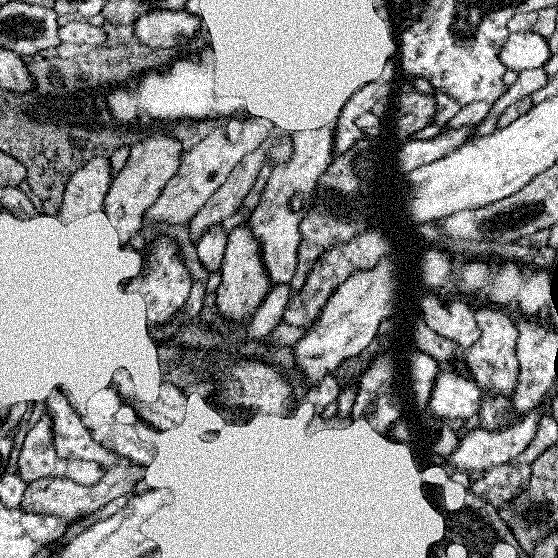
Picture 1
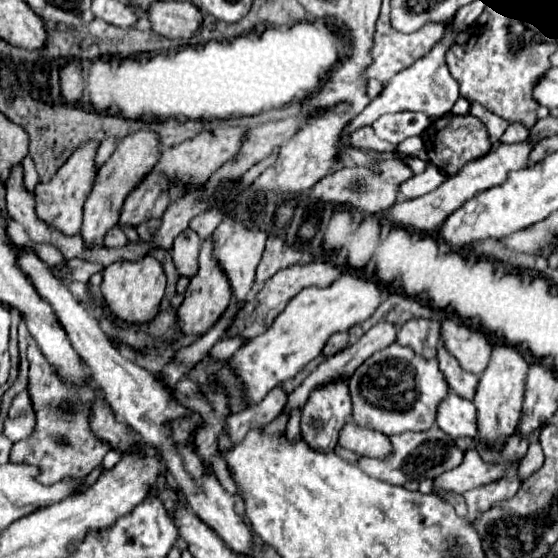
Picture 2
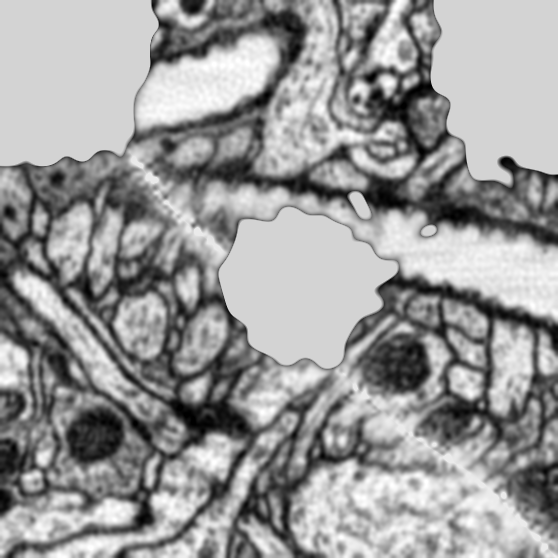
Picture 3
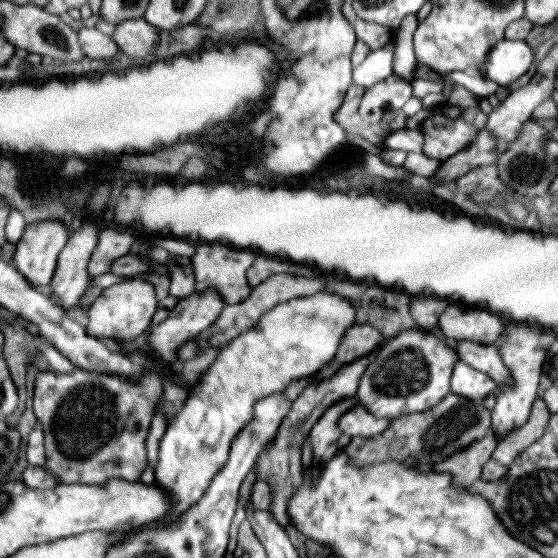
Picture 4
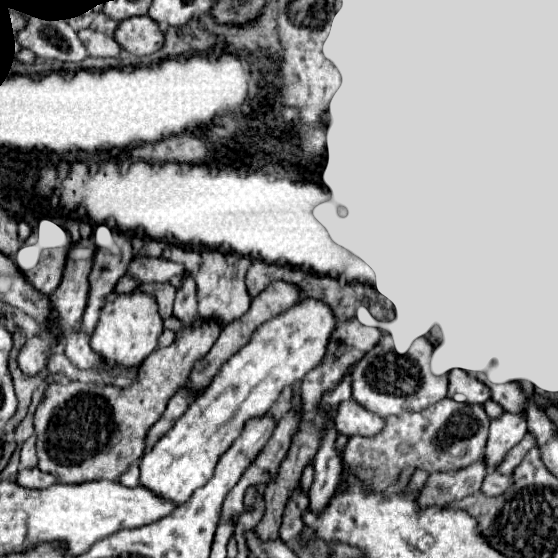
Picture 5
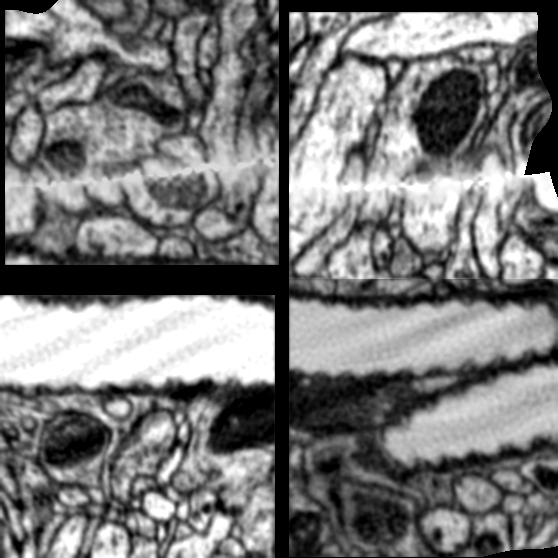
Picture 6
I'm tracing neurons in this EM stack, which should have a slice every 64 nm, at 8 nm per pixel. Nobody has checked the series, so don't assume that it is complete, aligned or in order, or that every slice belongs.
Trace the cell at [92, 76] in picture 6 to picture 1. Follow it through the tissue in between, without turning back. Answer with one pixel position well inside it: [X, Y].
[482, 450]

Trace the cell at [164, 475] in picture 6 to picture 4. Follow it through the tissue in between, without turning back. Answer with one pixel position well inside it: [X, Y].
[400, 140]

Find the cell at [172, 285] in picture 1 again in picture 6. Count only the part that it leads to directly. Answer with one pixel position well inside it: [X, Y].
[428, 215]

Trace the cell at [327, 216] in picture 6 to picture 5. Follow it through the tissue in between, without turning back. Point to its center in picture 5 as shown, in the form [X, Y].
[284, 350]

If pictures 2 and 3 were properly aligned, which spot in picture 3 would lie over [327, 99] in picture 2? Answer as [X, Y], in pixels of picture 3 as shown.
[298, 82]

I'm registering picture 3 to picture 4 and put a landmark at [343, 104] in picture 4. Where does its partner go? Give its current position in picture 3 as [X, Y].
[335, 93]

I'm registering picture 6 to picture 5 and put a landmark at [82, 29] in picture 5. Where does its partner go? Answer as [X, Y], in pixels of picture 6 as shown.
[533, 494]

